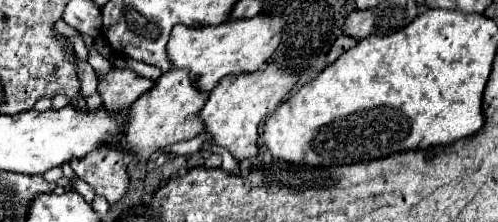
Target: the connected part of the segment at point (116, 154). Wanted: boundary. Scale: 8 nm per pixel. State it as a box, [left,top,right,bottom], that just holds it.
[71,147,129,205]

